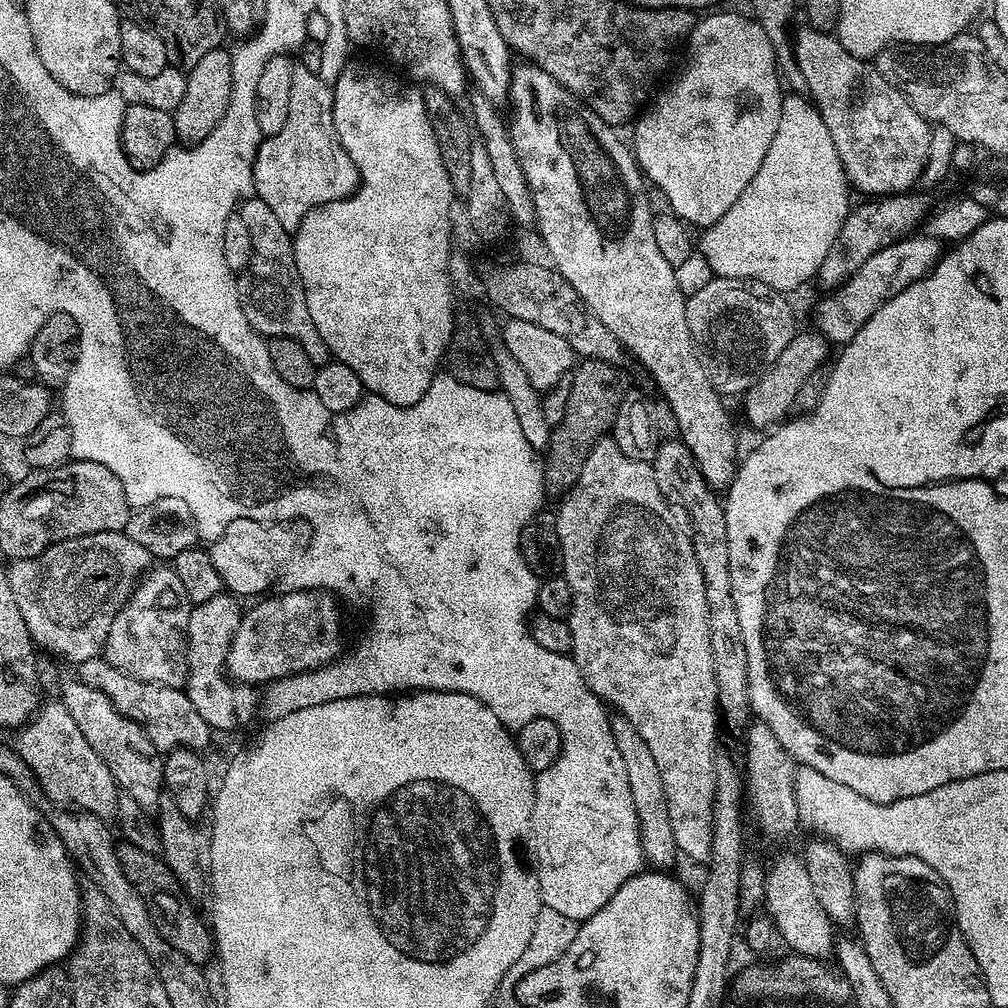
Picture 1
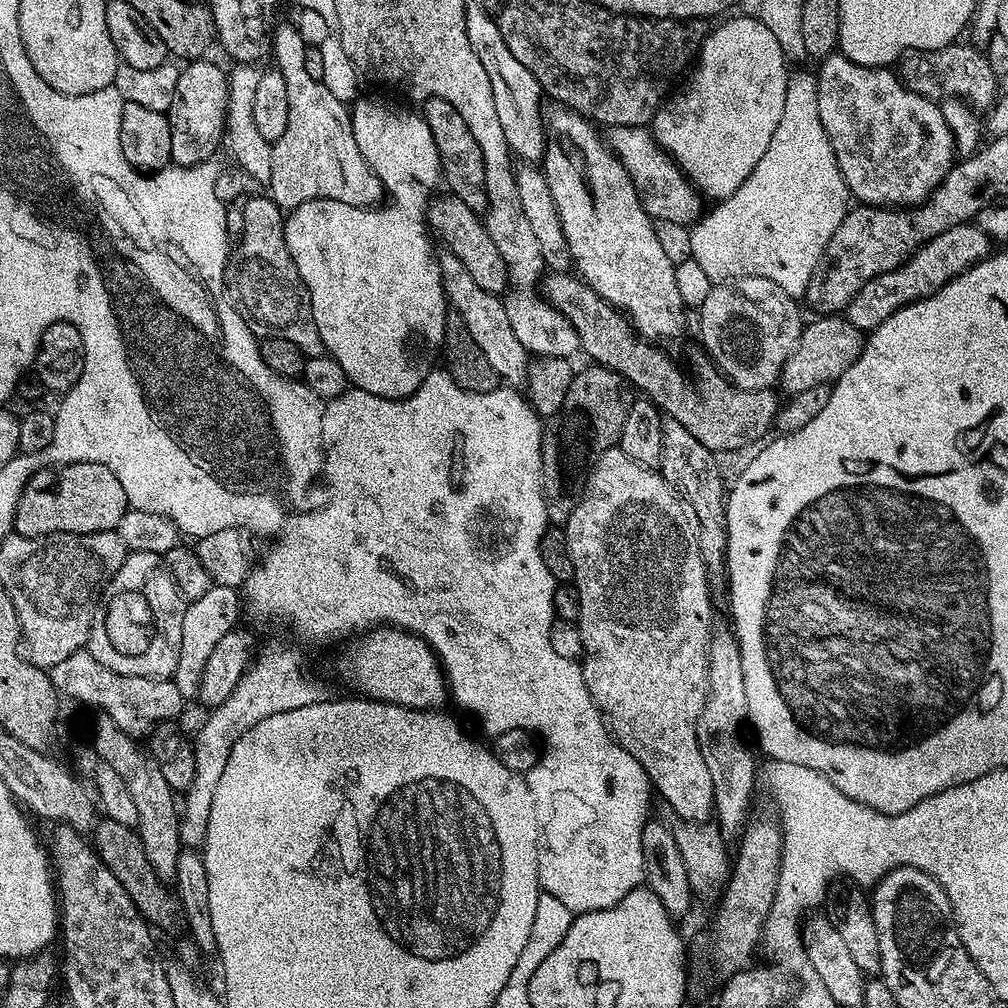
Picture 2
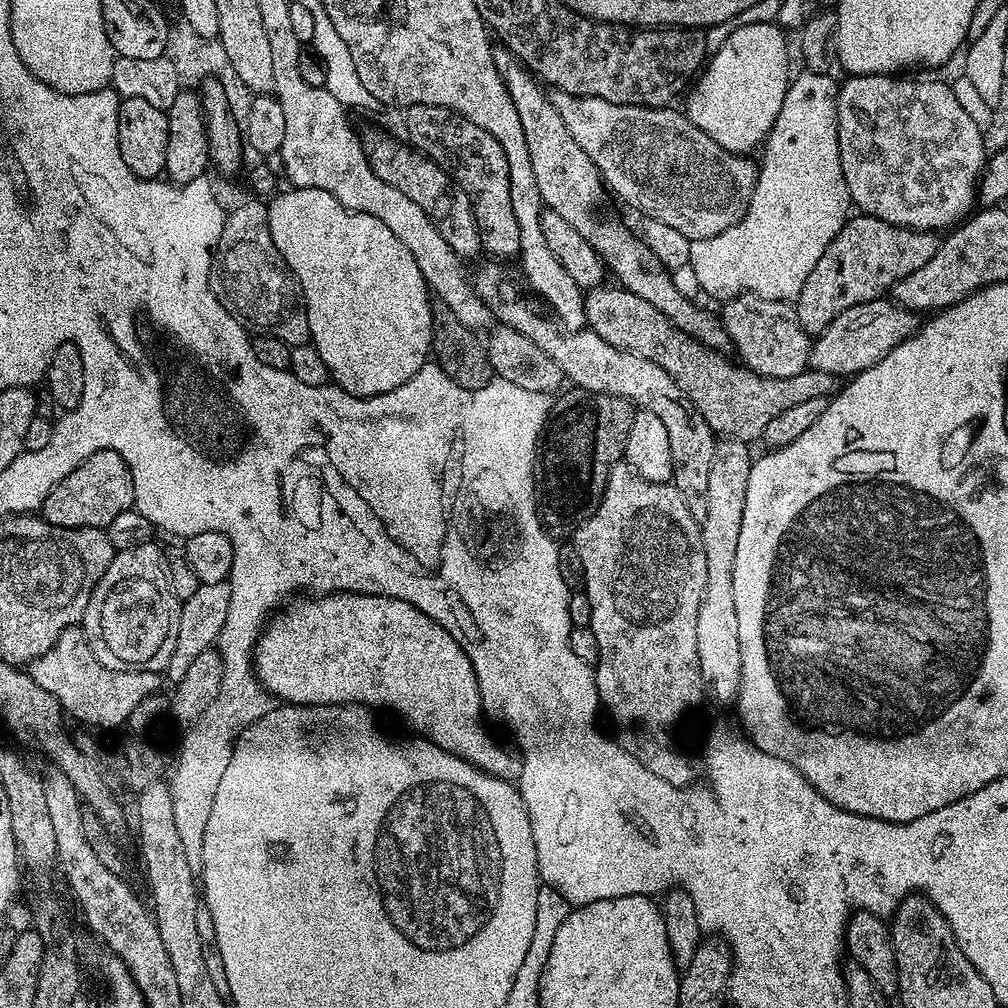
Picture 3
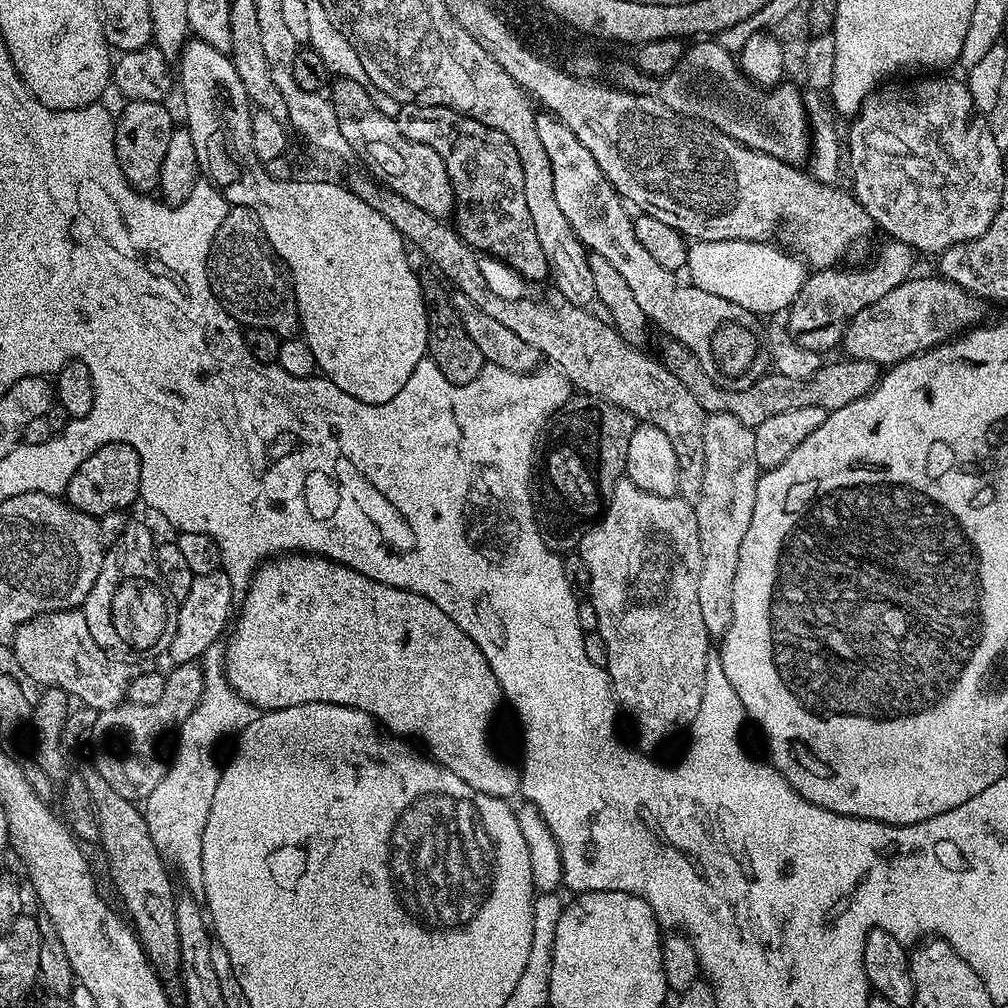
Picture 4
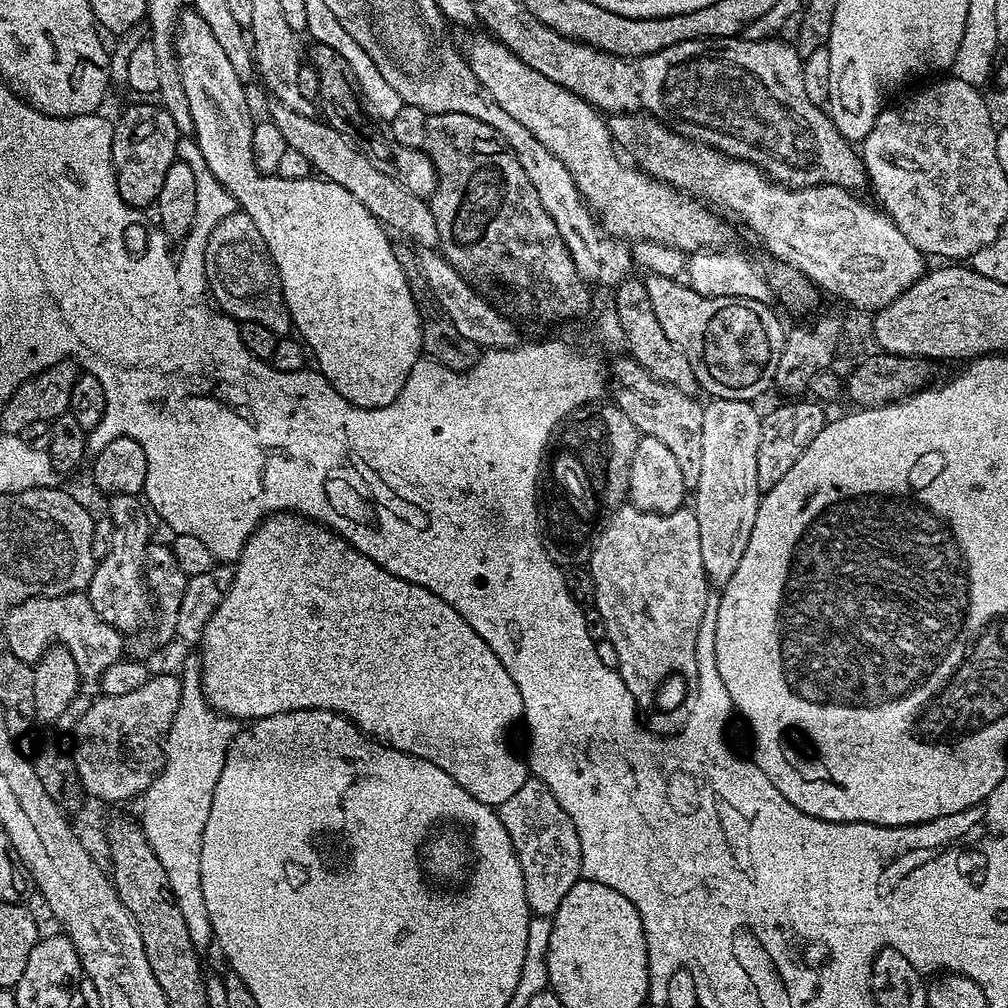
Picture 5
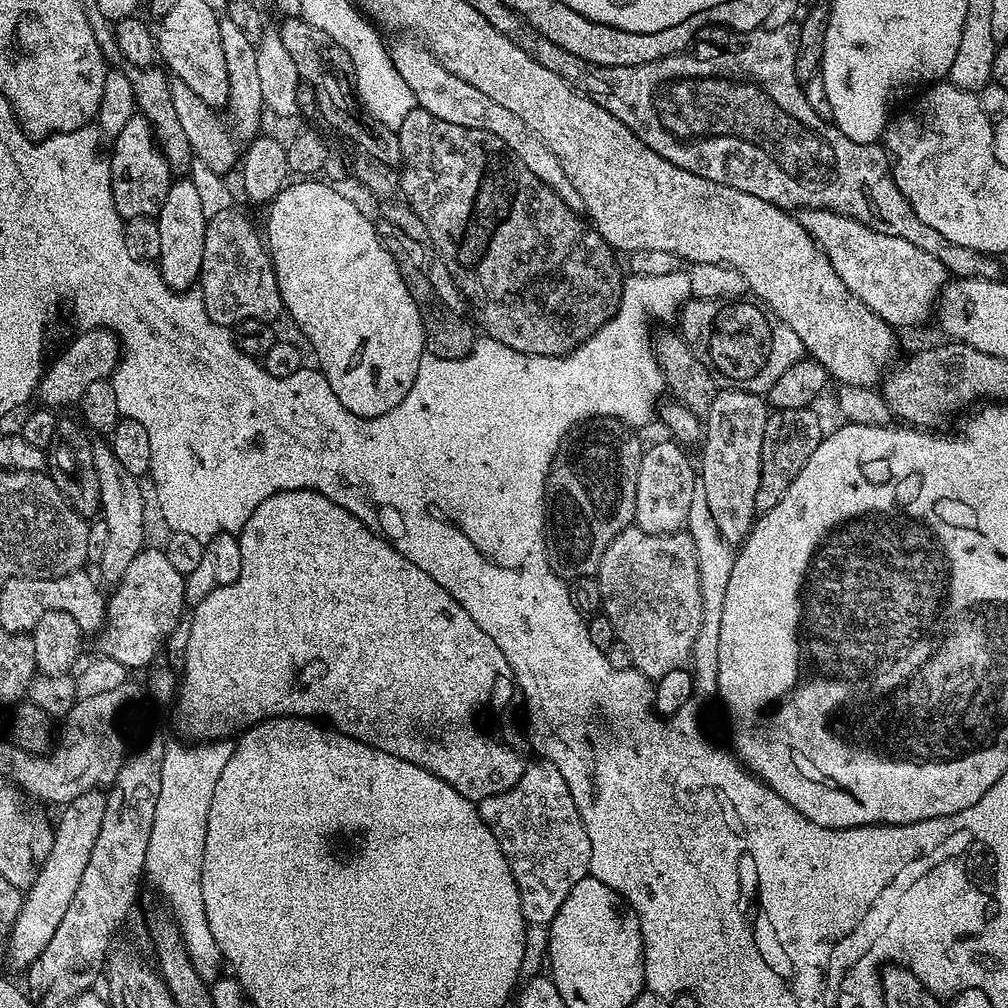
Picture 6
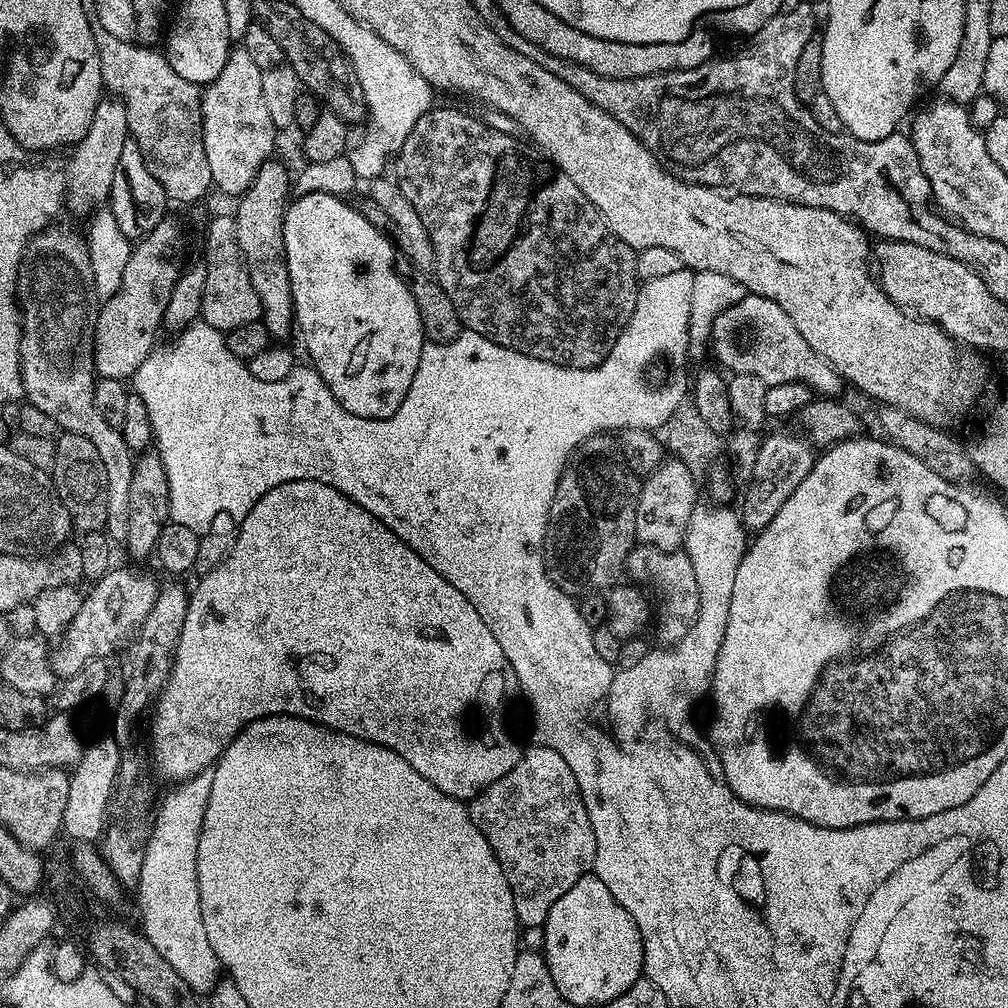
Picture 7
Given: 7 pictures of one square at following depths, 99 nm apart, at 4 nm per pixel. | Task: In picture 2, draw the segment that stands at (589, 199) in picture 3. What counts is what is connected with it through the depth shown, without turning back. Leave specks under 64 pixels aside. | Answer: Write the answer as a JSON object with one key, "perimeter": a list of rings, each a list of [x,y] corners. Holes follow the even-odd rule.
{"perimeter":[[[479,2],[469,3],[466,10],[466,38],[470,38],[470,46],[474,50],[474,54],[478,54],[478,62],[482,62],[482,70],[486,70],[486,74],[490,78],[494,110],[498,110],[498,122],[502,125],[502,134],[506,134],[508,149],[512,152],[513,157],[524,162],[543,161],[546,120],[542,115],[542,108],[540,112],[542,89],[534,78],[534,74],[530,74],[530,70],[526,70],[526,66],[522,66],[522,62],[518,62],[518,58],[514,58],[514,54],[510,54],[510,46],[506,46],[506,42],[502,38],[502,30],[498,30],[498,26],[494,26],[494,18],[490,18],[490,14]]]}

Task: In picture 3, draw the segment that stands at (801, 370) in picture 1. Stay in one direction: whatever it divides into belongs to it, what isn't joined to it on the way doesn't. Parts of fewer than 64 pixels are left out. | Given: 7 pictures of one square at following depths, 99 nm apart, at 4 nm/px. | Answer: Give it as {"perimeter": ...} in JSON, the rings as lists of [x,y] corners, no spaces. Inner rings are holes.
{"perimeter":[[[881,298],[872,300],[869,304],[850,306],[850,310],[842,310],[842,314],[838,314],[834,322],[830,322],[830,326],[826,326],[826,330],[819,332],[811,341],[807,367],[814,372],[851,378],[886,358],[886,354],[890,354],[894,346],[898,346],[907,336],[912,336],[917,331],[917,313],[889,299]]]}

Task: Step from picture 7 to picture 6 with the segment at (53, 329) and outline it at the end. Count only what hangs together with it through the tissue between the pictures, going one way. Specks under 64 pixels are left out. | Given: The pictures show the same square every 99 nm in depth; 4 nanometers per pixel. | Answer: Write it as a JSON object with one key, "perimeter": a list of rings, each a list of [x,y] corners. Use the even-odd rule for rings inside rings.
{"perimeter":[[[100,442],[92,445],[92,466],[98,478],[98,490],[100,491],[99,515],[106,522],[107,536],[106,550],[103,551],[102,560],[98,563],[98,570],[104,575],[108,586],[120,583],[126,566],[145,547],[144,540],[144,492],[140,489],[141,481],[129,474],[128,471],[114,458],[111,443]]]}

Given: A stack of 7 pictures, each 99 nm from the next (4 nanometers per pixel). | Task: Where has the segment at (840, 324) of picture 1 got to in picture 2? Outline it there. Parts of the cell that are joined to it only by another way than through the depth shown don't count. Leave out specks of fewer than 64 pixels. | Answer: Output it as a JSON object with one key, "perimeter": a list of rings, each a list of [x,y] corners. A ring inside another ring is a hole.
{"perimeter":[[[972,222],[959,224],[946,230],[946,234],[938,234],[938,238],[924,241],[924,245],[905,264],[878,274],[878,278],[870,278],[870,282],[866,282],[866,286],[862,286],[862,290],[858,290],[858,294],[848,304],[846,319],[861,330],[878,327],[899,308],[924,299],[931,292],[946,286],[955,276],[962,274],[979,260],[983,260],[990,252],[988,244],[990,237]]]}

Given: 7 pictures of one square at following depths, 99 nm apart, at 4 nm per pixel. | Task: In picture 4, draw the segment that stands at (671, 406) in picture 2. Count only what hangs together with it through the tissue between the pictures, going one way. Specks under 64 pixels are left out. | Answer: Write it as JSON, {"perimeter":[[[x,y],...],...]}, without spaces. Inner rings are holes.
{"perimeter":[[[664,338],[661,341],[659,359],[687,386],[690,394],[698,398],[705,413],[734,414],[738,422],[750,426],[753,430],[762,422],[766,422],[766,418],[774,418],[774,414],[783,414],[785,410],[802,410],[802,406],[818,406],[830,413],[842,406],[850,406],[850,402],[858,402],[858,398],[870,394],[870,390],[882,375],[881,365],[869,360],[839,358],[840,360],[834,361],[833,364],[825,363],[812,377],[793,379],[773,371],[771,374],[761,376],[758,382],[754,382],[746,390],[735,392],[710,382],[702,366],[698,366],[698,360],[690,354],[690,350],[686,350],[686,346],[682,346],[682,342],[671,338]]]}

